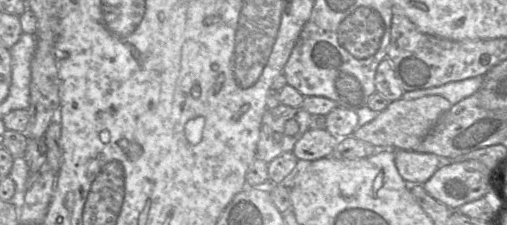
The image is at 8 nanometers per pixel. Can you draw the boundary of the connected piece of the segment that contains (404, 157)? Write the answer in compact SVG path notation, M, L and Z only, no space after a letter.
M394 150L400 176L410 185L423 185L439 169L440 156L412 150Z

